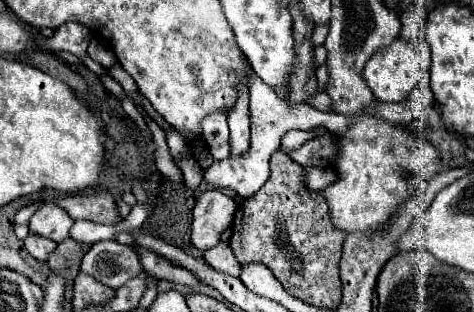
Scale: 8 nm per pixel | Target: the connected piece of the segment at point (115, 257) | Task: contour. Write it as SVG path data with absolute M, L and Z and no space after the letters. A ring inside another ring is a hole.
M100 241L94 243L84 255L80 271L104 283L106 287L118 289L128 279L132 279L132 275L138 275L142 267L132 247L120 245L116 241Z

